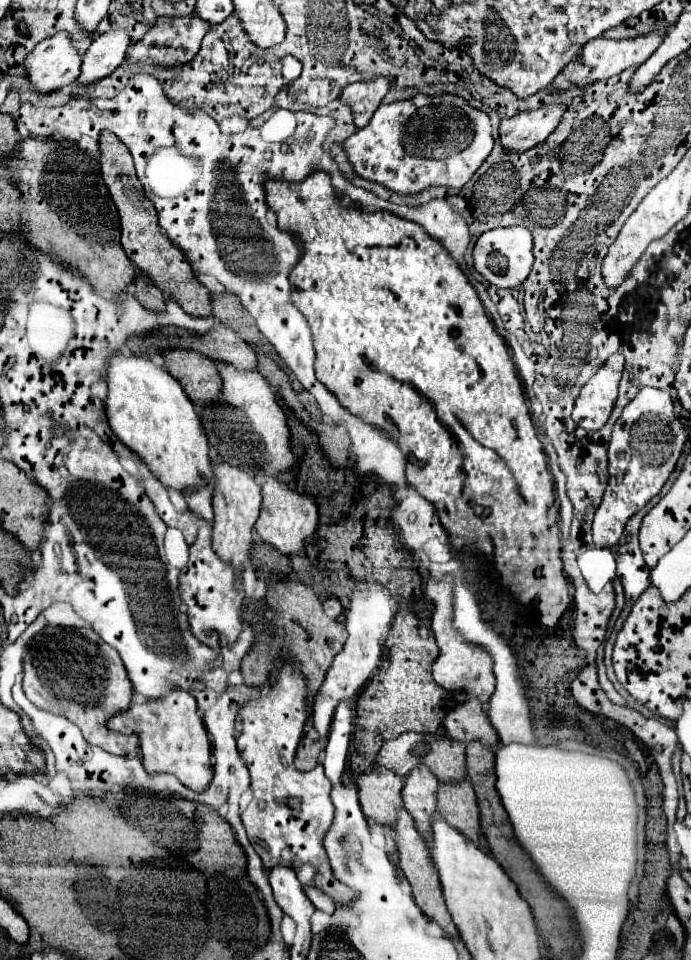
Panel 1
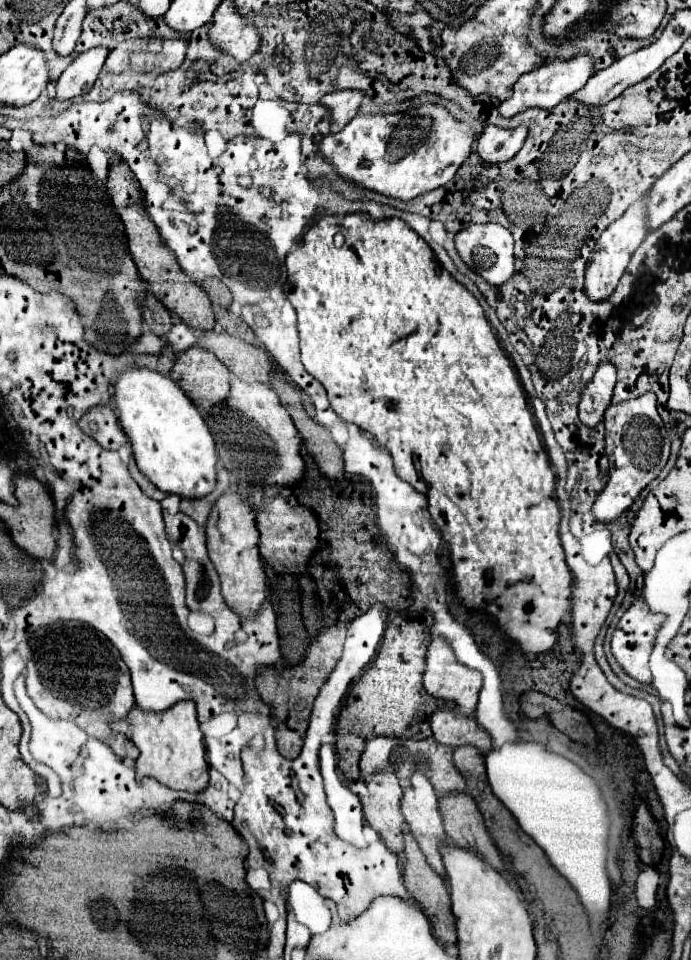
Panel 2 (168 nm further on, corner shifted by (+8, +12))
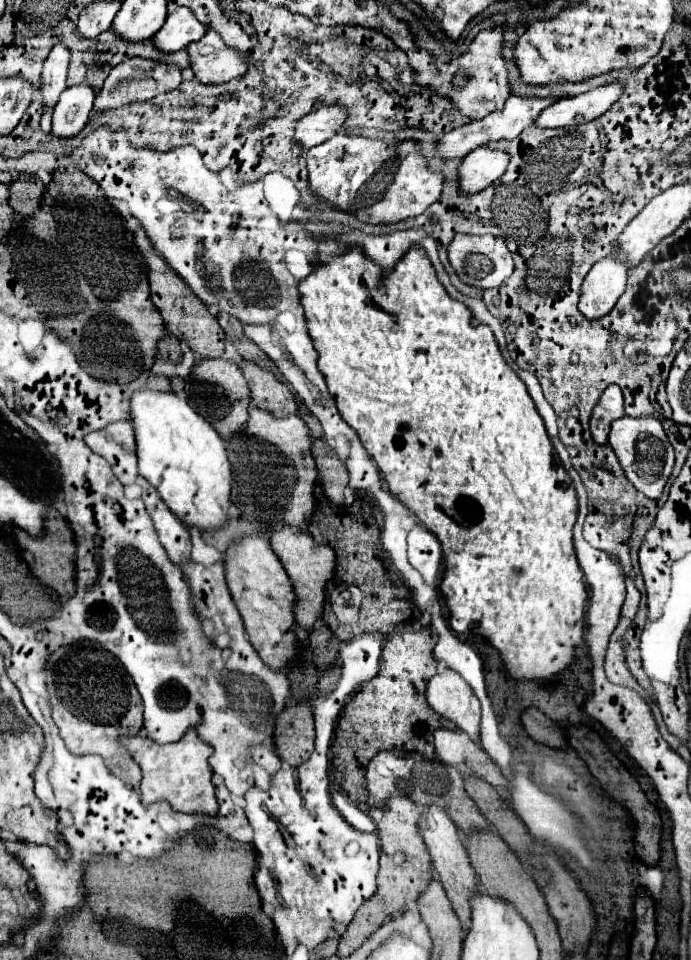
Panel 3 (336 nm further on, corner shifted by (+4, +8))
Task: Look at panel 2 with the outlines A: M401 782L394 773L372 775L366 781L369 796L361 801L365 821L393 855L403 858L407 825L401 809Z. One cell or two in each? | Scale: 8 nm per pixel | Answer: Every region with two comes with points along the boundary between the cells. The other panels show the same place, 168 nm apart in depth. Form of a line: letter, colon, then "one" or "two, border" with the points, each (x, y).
A: one

